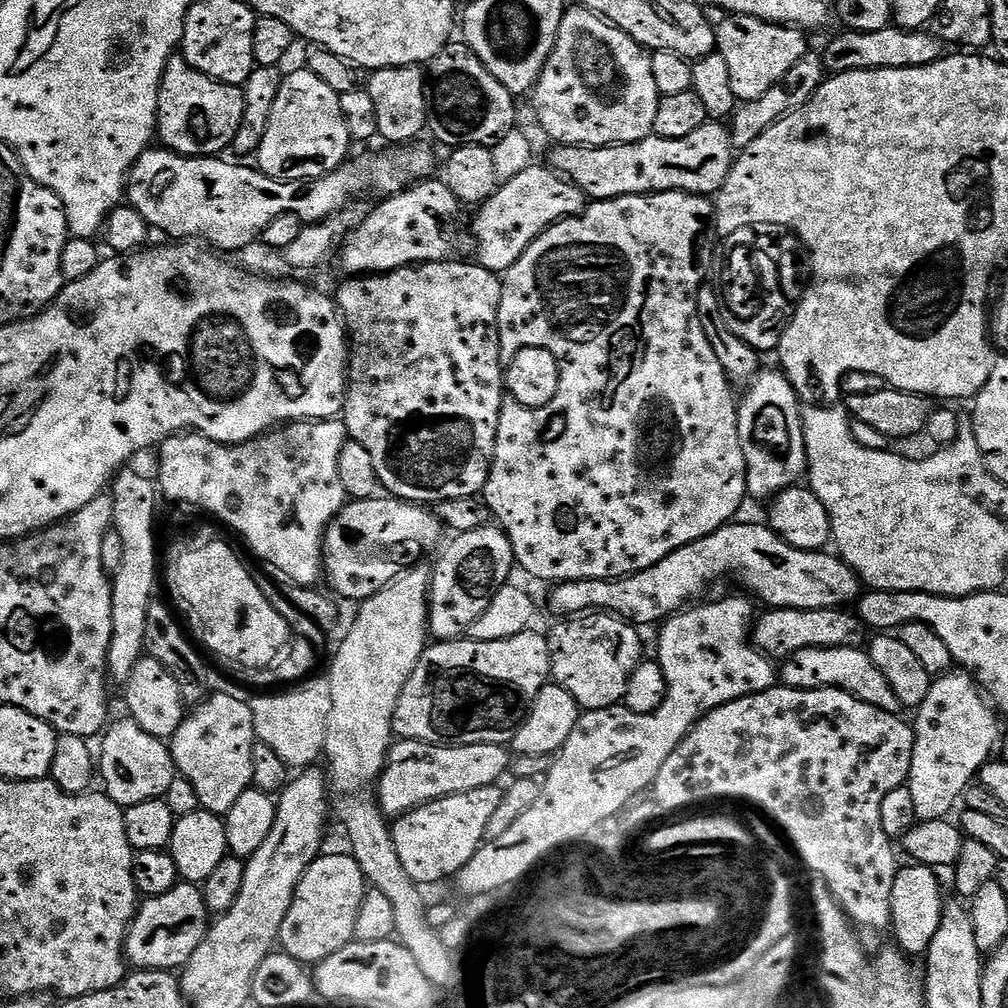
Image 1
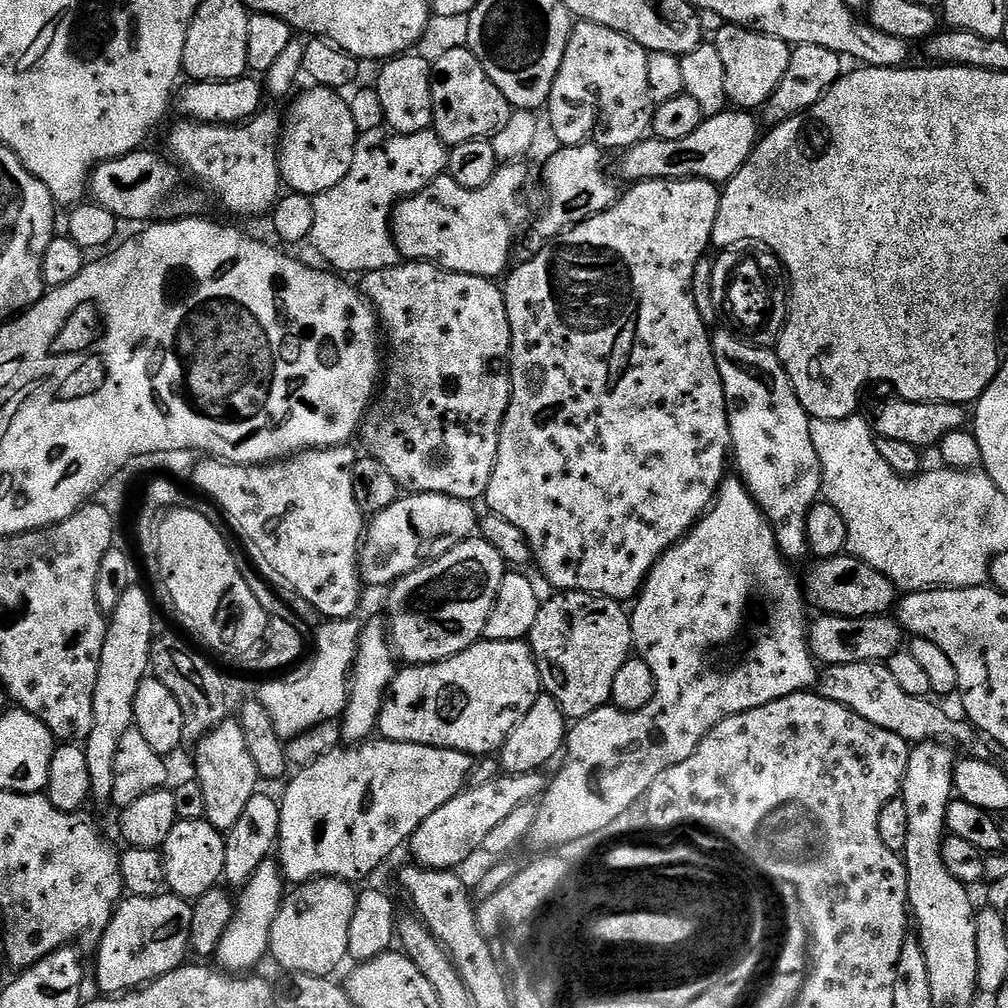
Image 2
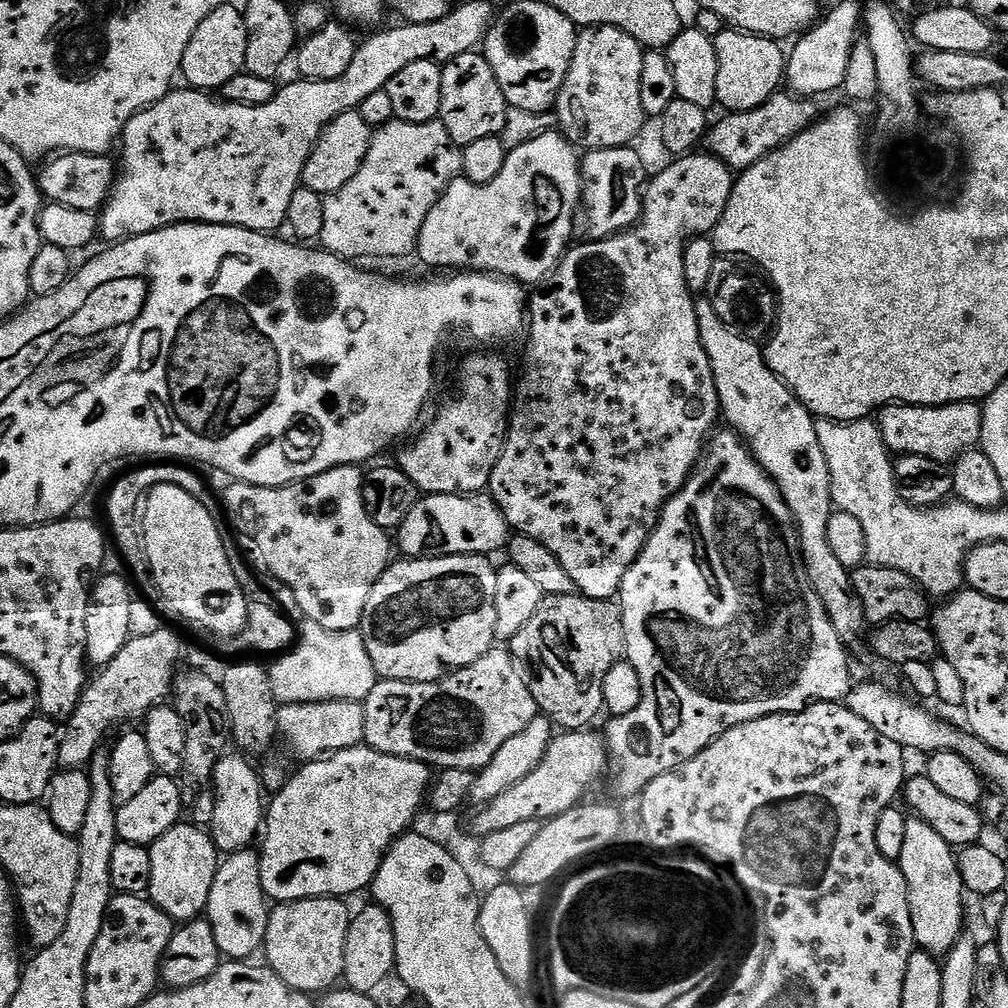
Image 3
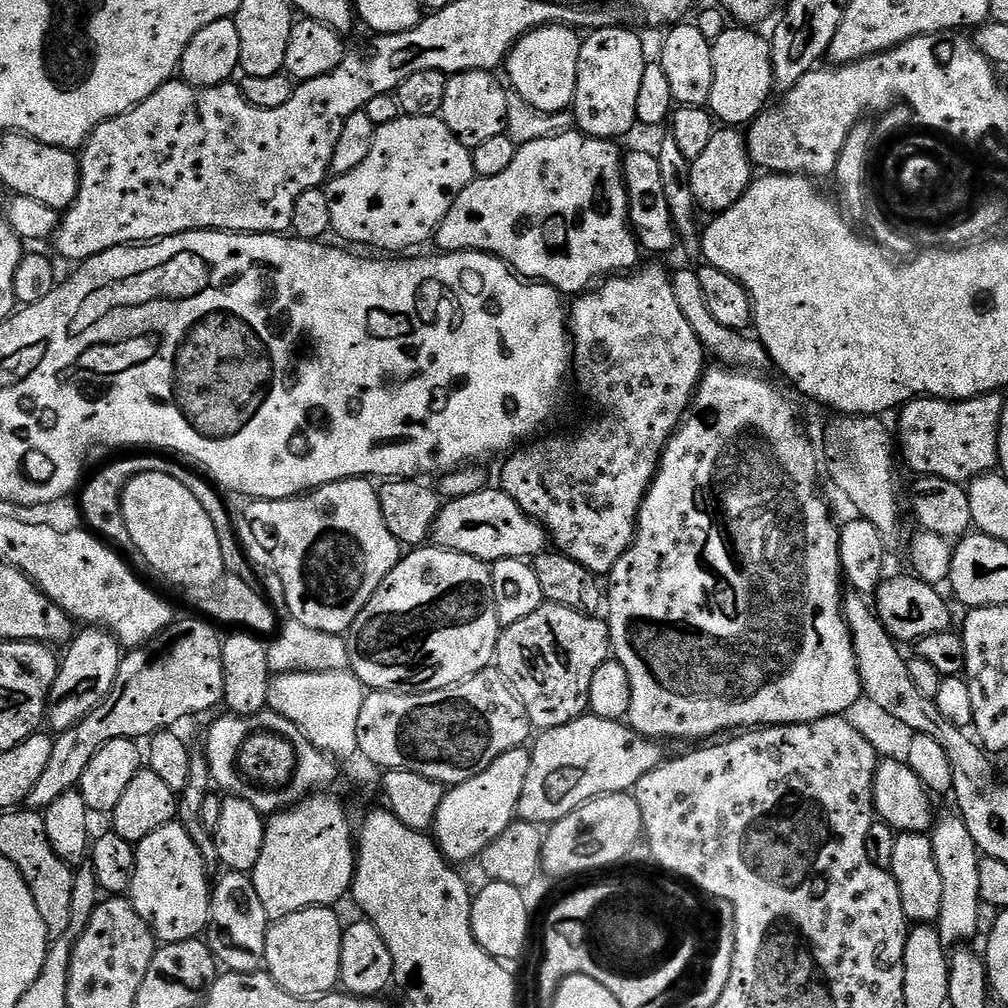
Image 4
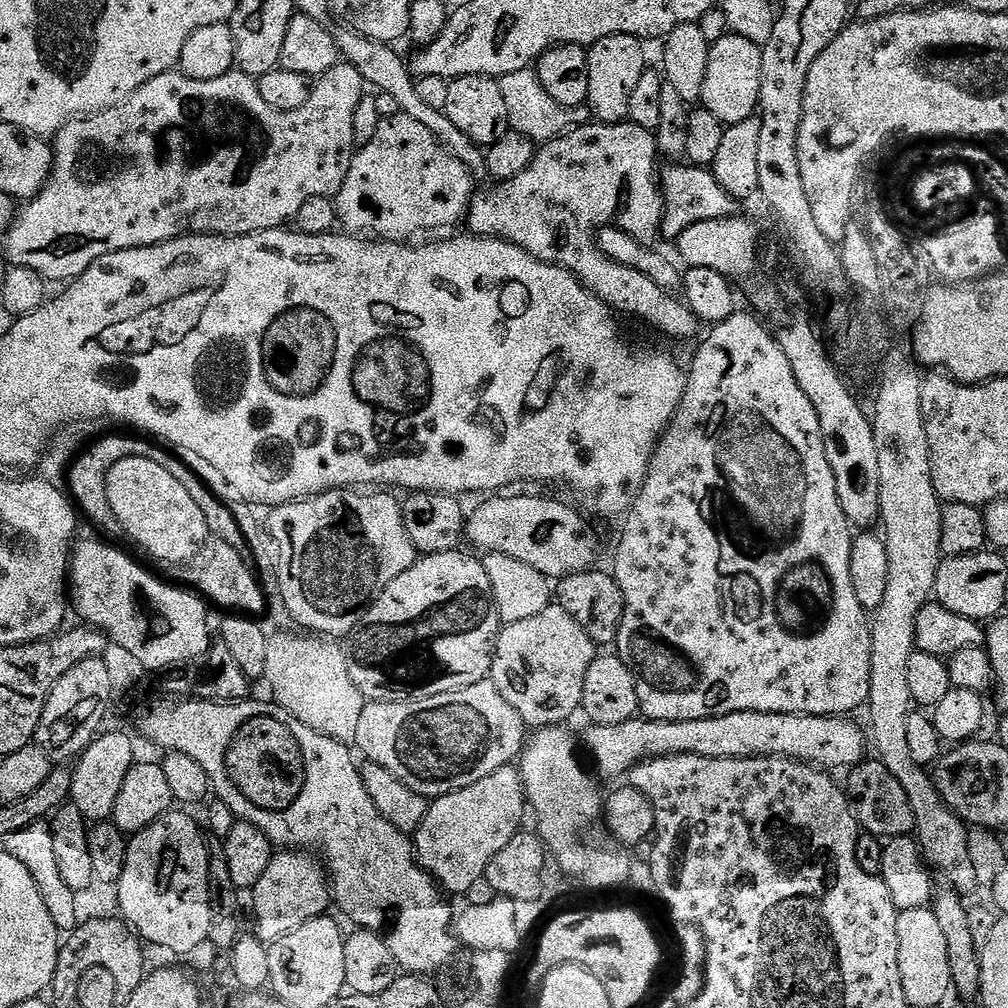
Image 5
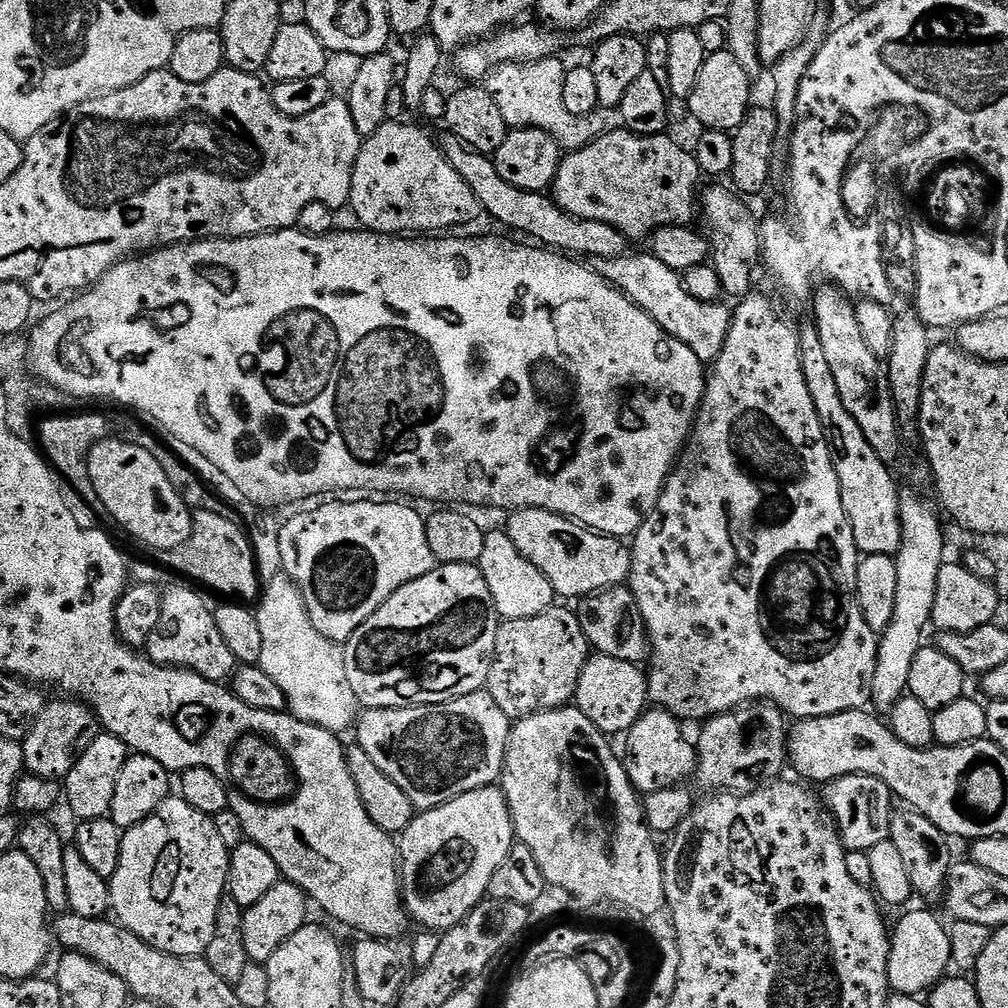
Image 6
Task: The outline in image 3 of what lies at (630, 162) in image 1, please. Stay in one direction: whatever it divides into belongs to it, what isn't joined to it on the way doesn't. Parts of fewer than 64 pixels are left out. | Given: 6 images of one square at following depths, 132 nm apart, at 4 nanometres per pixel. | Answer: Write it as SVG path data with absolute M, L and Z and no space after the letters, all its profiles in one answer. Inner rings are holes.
M781 90L762 106L749 112L734 112L725 115L725 120L720 120L711 125L706 137L706 148L733 170L743 170L754 166L754 162L770 154L775 148L787 144L798 133L806 131L818 119L818 111L811 99L801 98Z

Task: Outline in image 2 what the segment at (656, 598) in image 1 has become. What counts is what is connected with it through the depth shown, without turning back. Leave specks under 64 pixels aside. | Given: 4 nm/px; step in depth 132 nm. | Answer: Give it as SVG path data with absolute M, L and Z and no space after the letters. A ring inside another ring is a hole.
M841 554L831 556L829 560L820 560L809 570L806 596L813 605L821 604L825 613L846 618L866 618L891 613L898 600L898 590L890 578L886 578L886 574L878 574L874 566L851 554Z

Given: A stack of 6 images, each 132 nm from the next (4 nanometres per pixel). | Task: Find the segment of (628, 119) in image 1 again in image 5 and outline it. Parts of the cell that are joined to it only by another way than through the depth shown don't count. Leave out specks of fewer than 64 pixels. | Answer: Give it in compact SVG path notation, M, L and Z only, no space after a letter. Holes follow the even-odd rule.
M618 34L610 38L602 38L587 49L588 69L590 70L590 90L587 107L601 124L621 123L628 115L630 94L634 94L634 86L638 86L638 78L646 70L644 64L645 45L634 36Z

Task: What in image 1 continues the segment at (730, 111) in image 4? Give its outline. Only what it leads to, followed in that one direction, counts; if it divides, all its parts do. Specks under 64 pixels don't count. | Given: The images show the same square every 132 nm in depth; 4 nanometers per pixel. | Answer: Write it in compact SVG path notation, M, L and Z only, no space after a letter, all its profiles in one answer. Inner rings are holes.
M729 14L726 22L716 28L716 51L722 54L730 70L730 87L737 101L762 98L766 90L773 88L803 56L809 55L808 40L803 31L786 24L771 24L753 16Z

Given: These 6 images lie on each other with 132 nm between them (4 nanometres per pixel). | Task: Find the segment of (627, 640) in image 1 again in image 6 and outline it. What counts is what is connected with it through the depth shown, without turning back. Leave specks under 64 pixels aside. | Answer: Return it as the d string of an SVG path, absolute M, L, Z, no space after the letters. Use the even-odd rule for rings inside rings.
M553 606L534 618L501 623L486 690L509 720L515 722L536 712L549 712L551 708L573 703L590 647L577 613L568 608Z

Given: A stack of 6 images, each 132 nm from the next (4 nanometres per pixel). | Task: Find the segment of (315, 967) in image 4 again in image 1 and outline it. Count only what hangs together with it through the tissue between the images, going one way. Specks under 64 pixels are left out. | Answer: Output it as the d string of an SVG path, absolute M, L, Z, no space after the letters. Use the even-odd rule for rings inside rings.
M321 854L316 861L308 865L298 882L298 890L294 890L294 898L290 902L290 910L286 910L286 918L280 927L279 947L290 958L305 966L321 964L330 954L342 950L354 940L354 921L358 918L358 909L362 906L362 898L366 891L366 879L358 862L350 854L344 856L327 856Z

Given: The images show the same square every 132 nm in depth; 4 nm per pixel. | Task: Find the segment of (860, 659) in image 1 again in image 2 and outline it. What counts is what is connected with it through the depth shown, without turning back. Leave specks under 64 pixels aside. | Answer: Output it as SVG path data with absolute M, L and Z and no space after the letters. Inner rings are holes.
M884 662L829 664L819 673L814 691L830 702L846 706L854 714L866 718L866 722L874 722L874 726L882 726L882 730L890 730L890 734L898 734L898 738L909 742L935 740L956 745L968 744L974 737L974 729L967 719L955 720L947 716L938 705L931 704L931 699L906 694L906 690L902 690L902 686L898 686L898 681L890 675L887 663Z

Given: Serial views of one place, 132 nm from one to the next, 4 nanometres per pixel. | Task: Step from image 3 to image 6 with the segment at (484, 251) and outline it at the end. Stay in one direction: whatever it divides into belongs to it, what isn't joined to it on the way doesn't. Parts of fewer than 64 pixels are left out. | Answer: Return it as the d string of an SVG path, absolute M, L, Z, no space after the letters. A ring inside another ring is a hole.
M627 130L603 132L597 140L582 146L577 152L569 152L561 159L556 181L550 195L563 212L580 216L584 220L606 222L614 226L629 241L647 241L657 228L669 228L671 224L688 226L698 216L698 189L702 173L695 155L671 140L671 135L635 136ZM655 258L648 260L592 260L590 267L608 284L613 284L634 306L646 310L666 334L678 338L682 346L690 346L694 354L698 354L700 363L708 366L718 358L718 354L725 344L726 334L732 324L731 307L724 306L722 302L698 302L698 298L686 294L686 286L681 273L670 270L663 262Z

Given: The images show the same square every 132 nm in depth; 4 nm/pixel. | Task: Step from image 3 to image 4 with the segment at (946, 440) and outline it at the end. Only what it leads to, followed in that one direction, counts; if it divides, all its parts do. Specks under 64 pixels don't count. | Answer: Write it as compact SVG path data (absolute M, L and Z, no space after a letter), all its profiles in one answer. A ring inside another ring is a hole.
M990 392L986 396L975 396L969 400L938 400L935 398L913 398L899 409L900 415L900 440L898 436L898 452L904 455L910 471L917 477L937 476L956 484L967 485L975 476L982 476L986 472L993 471L997 467L1000 455L998 454L998 438L1000 437L1000 419L1002 410L1006 407L1006 400L1003 400L1000 392Z

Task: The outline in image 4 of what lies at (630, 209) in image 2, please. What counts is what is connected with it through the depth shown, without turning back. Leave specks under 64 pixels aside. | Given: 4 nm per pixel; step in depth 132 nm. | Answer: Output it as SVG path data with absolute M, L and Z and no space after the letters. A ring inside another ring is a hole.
M720 126L715 129L706 145L706 150L698 154L696 160L691 161L692 173L690 174L690 186L697 205L711 214L724 212L752 185L754 179L754 161L748 157L748 145L743 131L732 126ZM644 268L633 271L631 274L616 274L603 282L597 283L591 290L579 293L576 300L570 304L570 343L572 346L571 371L576 376L576 384L580 387L580 392L584 395L584 400L588 403L588 421L581 428L576 428L573 432L568 432L565 436L544 436L533 439L523 446L517 447L515 451L507 457L504 469L500 472L502 490L519 506L525 514L537 520L548 533L551 543L561 553L568 556L576 563L580 563L588 572L592 572L597 578L607 577L612 567L626 554L626 550L632 544L632 539L636 537L636 523L640 517L640 507L644 501L644 496L648 493L648 487L652 485L652 479L656 477L656 471L660 469L660 459L664 453L664 448L668 444L668 439L680 427L684 417L687 416L689 408L692 407L692 398L696 394L696 389L700 387L700 380L706 371L706 353L700 344L698 334L694 334L694 329L690 327L690 322L682 315L682 309L678 307L678 298L674 298L674 286L672 277L660 268Z

